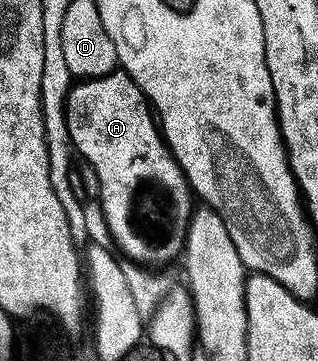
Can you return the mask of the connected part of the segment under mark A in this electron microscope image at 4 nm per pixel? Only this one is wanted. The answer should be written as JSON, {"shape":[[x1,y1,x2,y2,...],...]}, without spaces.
{"shape":[[114,71,108,77,81,79,69,91,67,103,65,104,65,114,67,115,67,131,69,132,69,138,73,141,74,150,80,154,83,160,91,163,91,167,95,167,95,175,99,175,99,187,101,188,99,202,102,214,105,216,106,227,109,231,112,244,117,244,129,256,128,260,130,262,142,267,163,267,159,265,165,265,168,261,175,260,176,257,178,260,182,256,185,247,185,237,189,234,189,221,193,218,193,210,195,208,195,194,189,188,189,181,185,178,184,171,182,171,179,163,173,158,173,152,165,144,165,139,161,135,158,122,155,120,155,113,151,108,151,102,145,96,144,91,123,71]]}

